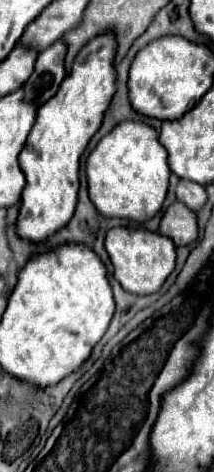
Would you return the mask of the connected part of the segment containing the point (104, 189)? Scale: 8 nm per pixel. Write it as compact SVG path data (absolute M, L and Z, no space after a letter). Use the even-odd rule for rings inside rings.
M122 122L86 158L86 178L90 200L102 216L146 222L162 208L168 192L170 168L166 150L148 124Z

